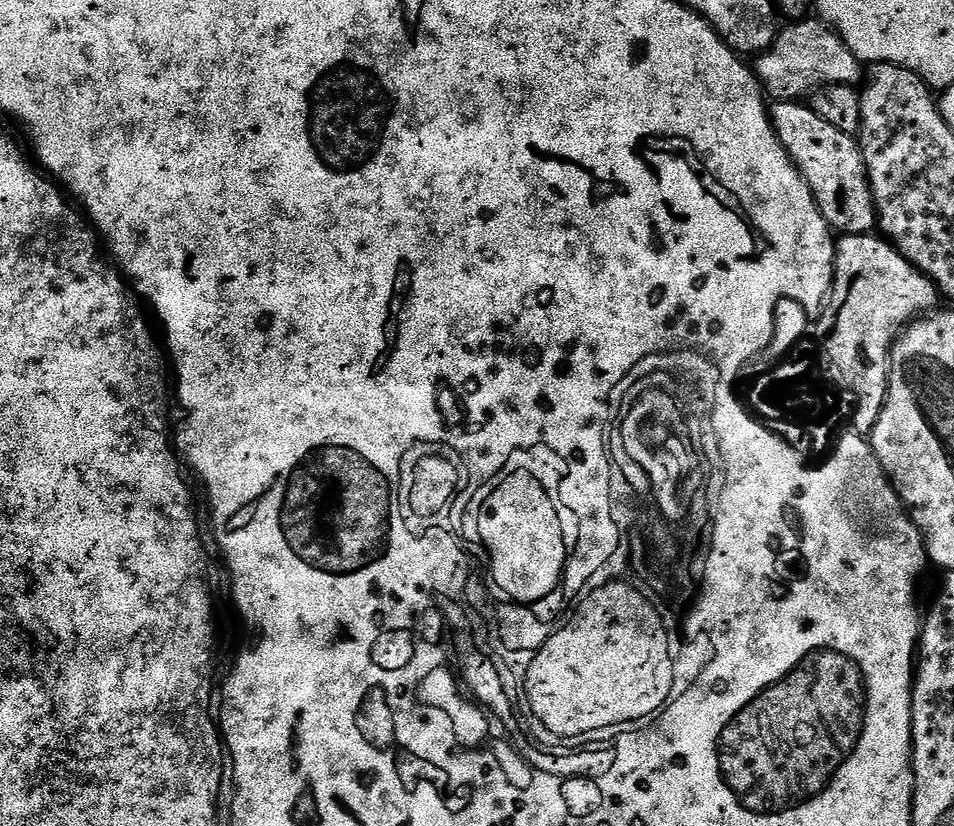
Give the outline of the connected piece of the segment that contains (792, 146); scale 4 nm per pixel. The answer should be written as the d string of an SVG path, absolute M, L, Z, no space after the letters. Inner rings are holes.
M782 100L773 103L770 115L782 146L804 175L828 227L840 234L871 233L878 224L876 203L857 137L847 136L838 126L830 126L826 118L818 118L804 102Z

